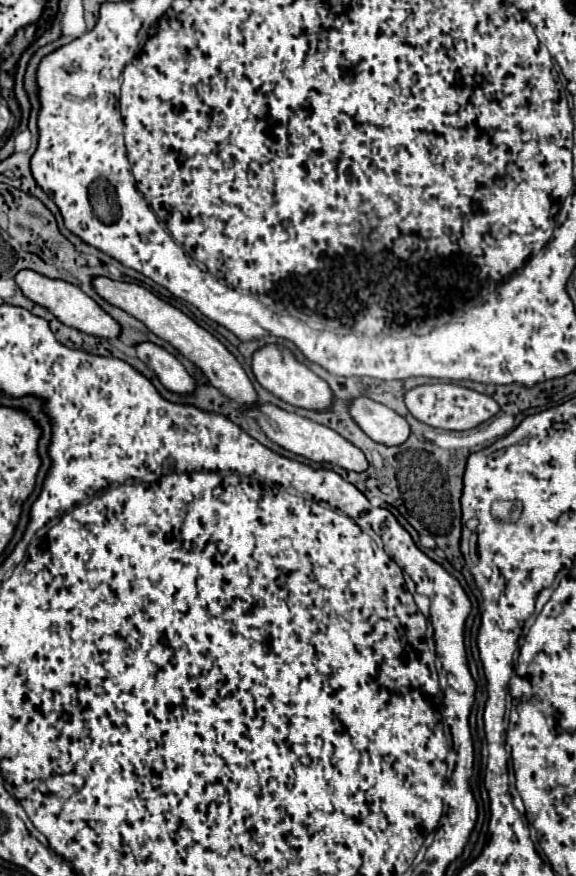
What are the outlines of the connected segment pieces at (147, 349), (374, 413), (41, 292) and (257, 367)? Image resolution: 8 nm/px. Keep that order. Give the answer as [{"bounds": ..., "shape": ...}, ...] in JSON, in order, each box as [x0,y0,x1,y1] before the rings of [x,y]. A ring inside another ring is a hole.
[{"bounds":[135,342,197,396],"shape":[[[143,342],[143,346],[135,346],[137,350],[137,358],[143,360],[159,378],[159,382],[175,394],[183,394],[189,396],[195,392],[197,384],[195,380],[187,374],[187,370],[183,368],[183,364],[169,354],[167,350],[151,344],[151,342]]]},{"bounds":[351,398,411,446],"shape":[[[369,398],[353,400],[351,416],[371,440],[385,446],[401,446],[411,434],[403,416],[379,402],[371,402]]]},{"bounds":[15,270,121,340],"shape":[[[21,270],[17,276],[15,276],[15,282],[19,284],[21,292],[33,300],[35,304],[39,306],[45,306],[59,322],[63,322],[65,326],[69,328],[75,328],[79,332],[85,332],[89,336],[97,336],[97,338],[103,338],[103,340],[115,340],[119,338],[121,334],[121,326],[93,300],[89,298],[79,286],[73,286],[65,280],[51,280],[47,276],[41,276],[41,274],[35,274],[33,270]]]},{"bounds":[253,344,333,412],"shape":[[[269,344],[261,350],[255,352],[253,356],[253,374],[257,378],[257,382],[269,390],[273,396],[281,398],[287,404],[293,404],[297,408],[305,408],[305,410],[315,410],[315,412],[331,412],[333,410],[333,390],[331,386],[321,380],[317,374],[313,374],[305,364],[297,362],[295,356],[277,344]]]}]

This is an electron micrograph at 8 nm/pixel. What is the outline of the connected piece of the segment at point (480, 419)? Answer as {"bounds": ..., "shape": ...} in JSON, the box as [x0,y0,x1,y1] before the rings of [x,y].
{"bounds":[407,384,501,430],"shape":[[[425,384],[417,386],[407,392],[407,408],[409,412],[423,424],[433,426],[433,428],[443,428],[443,430],[473,430],[479,424],[487,422],[493,418],[501,408],[499,404],[485,394],[479,394],[475,390],[457,386],[457,384]]]}

